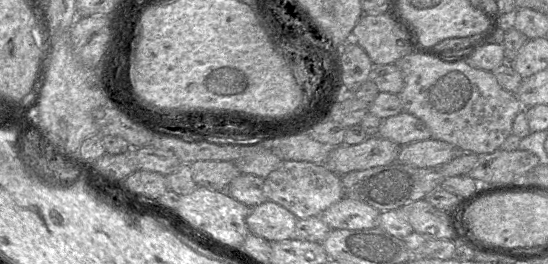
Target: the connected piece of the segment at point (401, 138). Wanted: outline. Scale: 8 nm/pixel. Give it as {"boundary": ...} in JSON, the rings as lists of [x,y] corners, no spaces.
{"boundary":[[[407,112],[382,119],[378,136],[399,145],[432,138],[431,131],[427,125],[416,116]]]}

